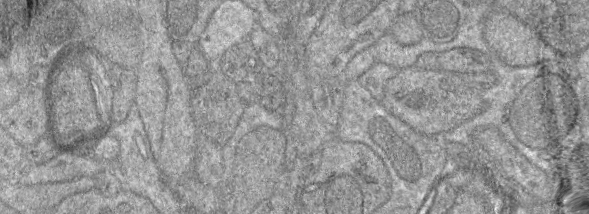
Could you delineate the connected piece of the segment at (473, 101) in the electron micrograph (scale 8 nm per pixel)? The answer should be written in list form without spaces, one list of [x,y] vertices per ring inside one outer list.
[[[415,66],[401,69],[384,86],[382,106],[415,131],[434,136],[452,130],[484,111],[483,92],[468,87],[459,73],[444,70],[423,70]]]

